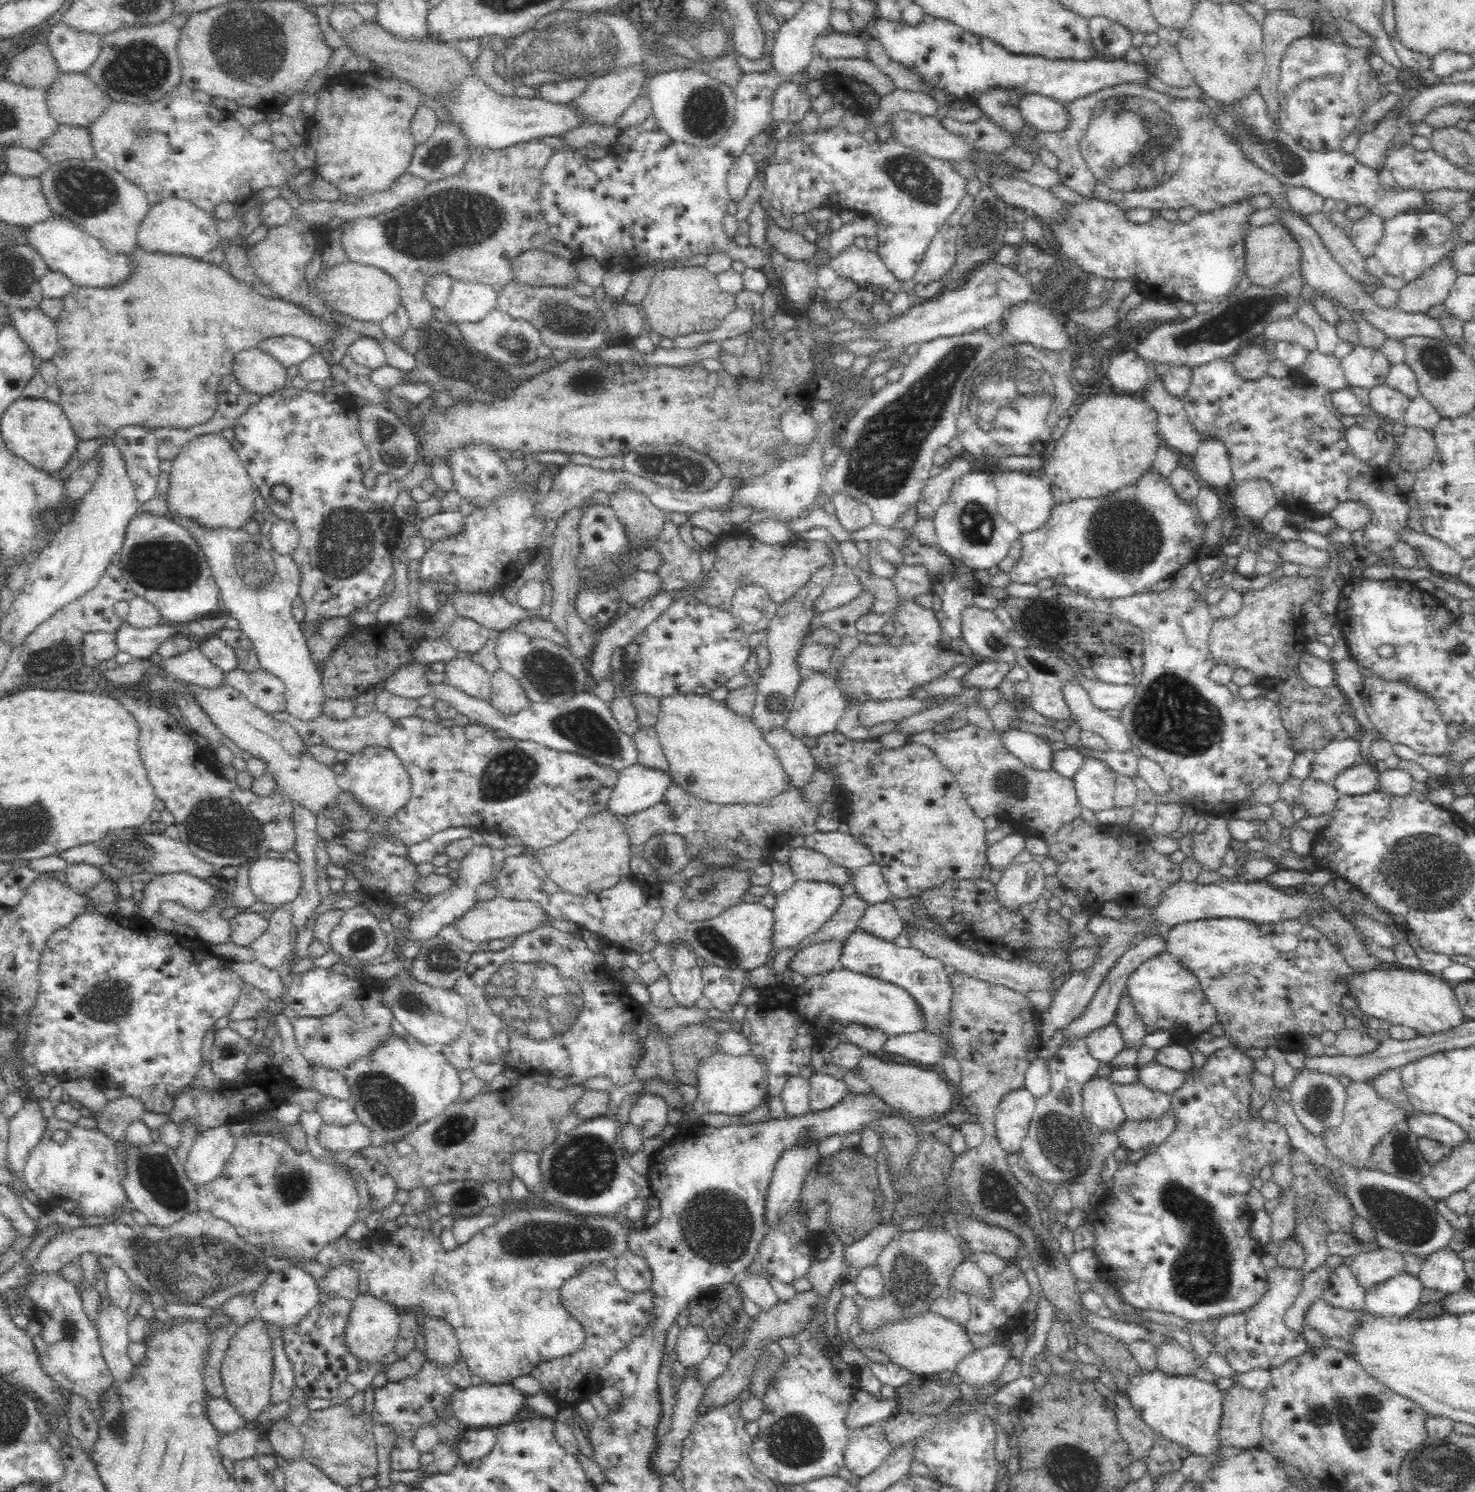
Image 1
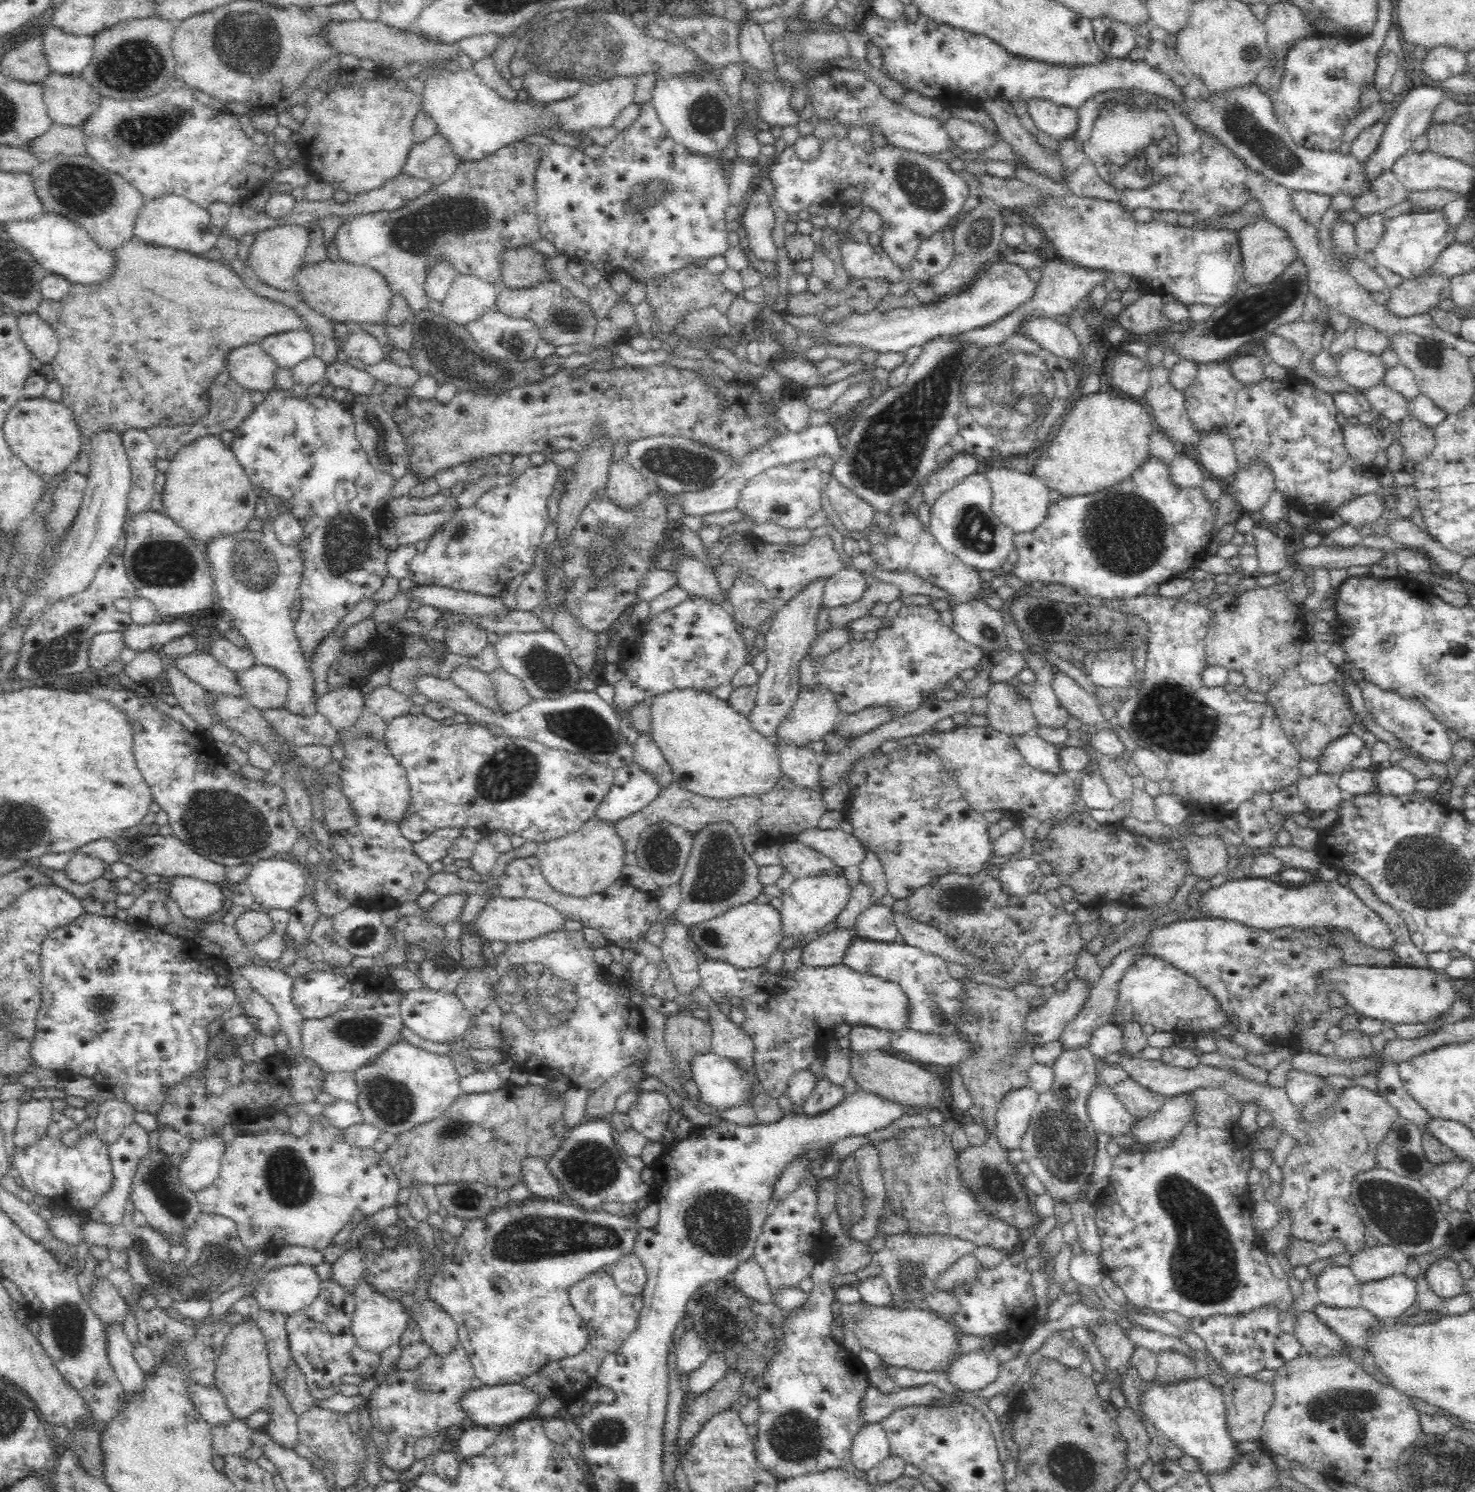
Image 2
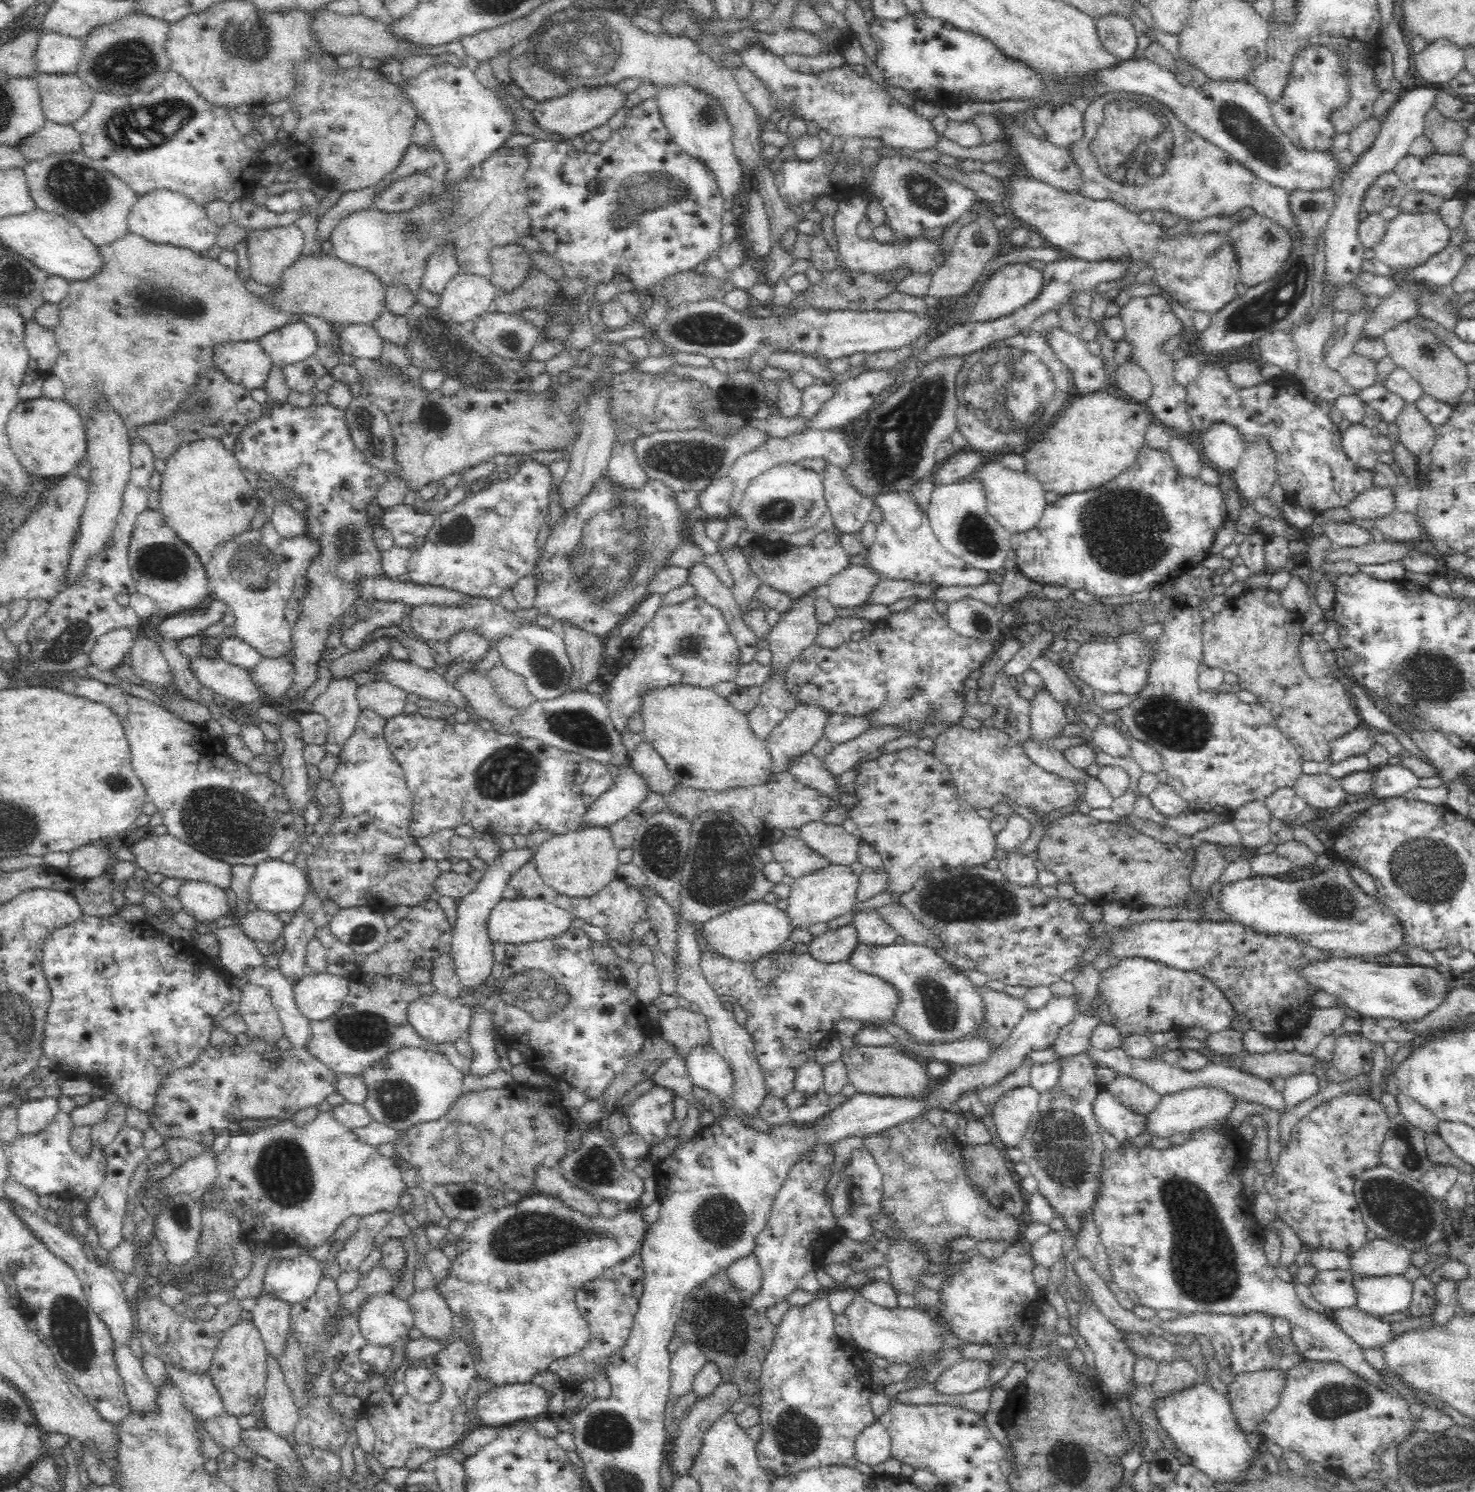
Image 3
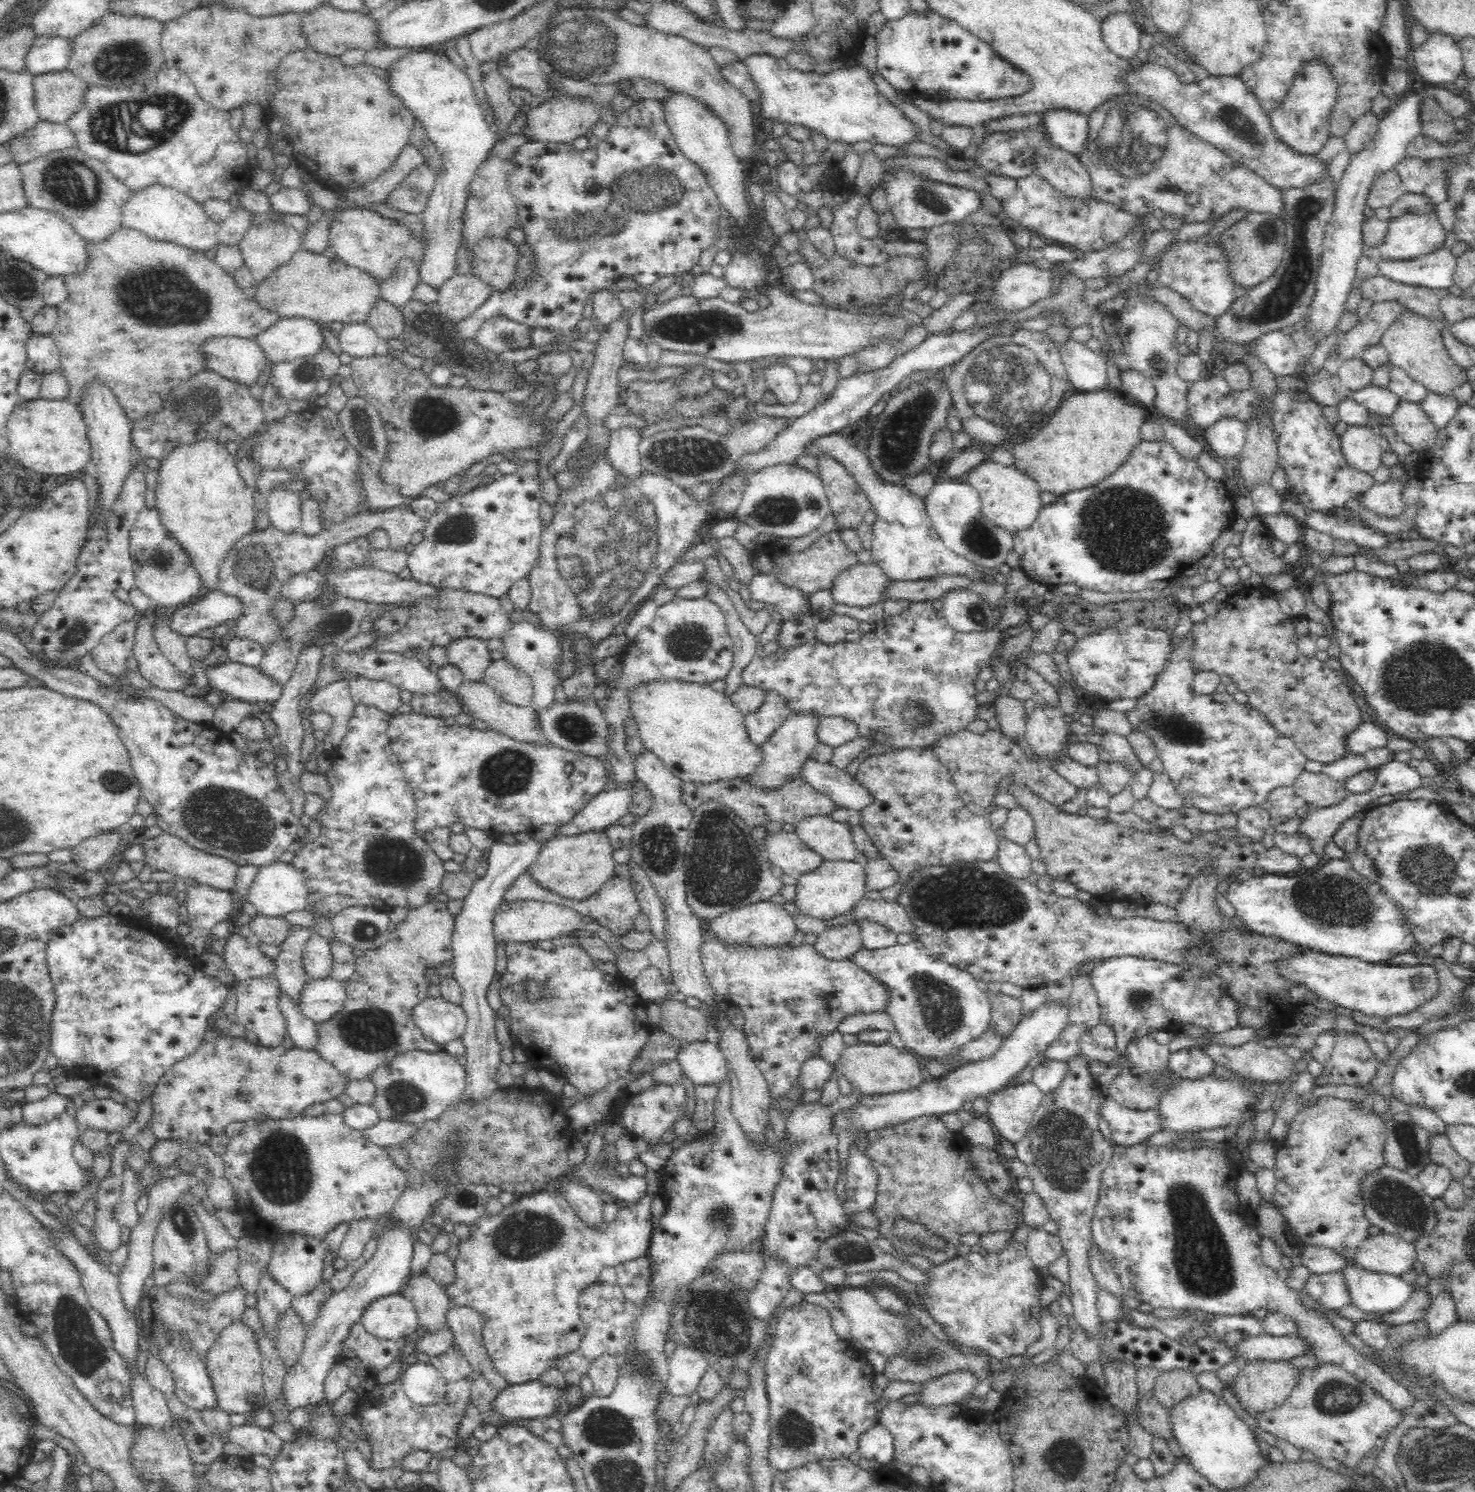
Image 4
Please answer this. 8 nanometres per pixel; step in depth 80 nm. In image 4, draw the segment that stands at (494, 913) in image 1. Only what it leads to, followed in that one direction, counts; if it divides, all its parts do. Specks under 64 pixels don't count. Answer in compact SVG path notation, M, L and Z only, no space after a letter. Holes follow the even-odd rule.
M518 900L518 902L502 902L497 907L493 934L498 942L543 942L547 943L561 935L571 934L576 929L583 928L582 913L572 908L554 902L540 902L538 900Z

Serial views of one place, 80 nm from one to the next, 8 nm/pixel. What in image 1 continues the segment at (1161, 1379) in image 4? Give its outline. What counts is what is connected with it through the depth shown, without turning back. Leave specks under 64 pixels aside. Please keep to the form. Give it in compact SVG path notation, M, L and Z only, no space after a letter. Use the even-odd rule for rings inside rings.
M1169 1337L1157 1346L1157 1369L1170 1376L1194 1375L1199 1367L1196 1357L1175 1339Z

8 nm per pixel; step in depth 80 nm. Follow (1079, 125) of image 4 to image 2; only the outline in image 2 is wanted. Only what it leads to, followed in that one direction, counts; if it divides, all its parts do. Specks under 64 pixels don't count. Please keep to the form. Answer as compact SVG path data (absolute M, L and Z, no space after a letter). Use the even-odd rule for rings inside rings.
M1040 98L1026 102L1028 112L1039 130L1048 134L1054 146L1074 138L1080 118L1078 109L1054 104Z

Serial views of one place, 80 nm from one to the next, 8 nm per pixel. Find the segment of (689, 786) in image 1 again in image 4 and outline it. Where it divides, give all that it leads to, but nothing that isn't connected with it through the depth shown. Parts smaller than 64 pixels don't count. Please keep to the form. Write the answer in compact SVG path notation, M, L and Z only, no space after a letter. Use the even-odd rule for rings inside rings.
M676 679L649 680L625 690L628 715L638 726L638 739L645 750L653 752L674 775L683 781L712 782L745 776L761 761L761 749L754 746L746 737L743 715L733 705L730 697L716 691L711 684L700 684Z

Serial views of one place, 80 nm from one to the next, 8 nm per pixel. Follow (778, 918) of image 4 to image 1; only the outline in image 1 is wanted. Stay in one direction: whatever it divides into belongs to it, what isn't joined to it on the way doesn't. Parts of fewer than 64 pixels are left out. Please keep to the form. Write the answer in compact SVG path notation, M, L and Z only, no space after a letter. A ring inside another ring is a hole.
M674 881L657 883L659 903L663 908L663 916L654 928L654 939L658 945L684 940L703 963L747 971L762 967L766 960L772 957L775 950L774 909L771 910L758 902L742 902L730 906L710 920L688 922L682 920L675 910L677 886L678 882Z

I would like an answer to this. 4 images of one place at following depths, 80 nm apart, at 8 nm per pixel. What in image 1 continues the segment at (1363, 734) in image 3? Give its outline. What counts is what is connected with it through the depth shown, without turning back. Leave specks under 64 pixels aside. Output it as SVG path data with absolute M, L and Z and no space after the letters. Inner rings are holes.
M1347 736L1322 746L1311 756L1310 777L1332 782L1342 770L1358 762L1359 742L1359 736Z

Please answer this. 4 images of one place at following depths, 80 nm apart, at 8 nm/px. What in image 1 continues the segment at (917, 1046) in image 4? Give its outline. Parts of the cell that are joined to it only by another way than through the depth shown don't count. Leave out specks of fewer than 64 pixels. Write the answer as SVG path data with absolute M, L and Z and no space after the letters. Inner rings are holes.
M860 928L852 932L844 942L841 967L904 988L918 1006L922 1026L927 1031L938 1033L951 1025L954 988L951 976L945 972L945 965L940 960L928 957L910 946L898 948L893 941L876 938Z

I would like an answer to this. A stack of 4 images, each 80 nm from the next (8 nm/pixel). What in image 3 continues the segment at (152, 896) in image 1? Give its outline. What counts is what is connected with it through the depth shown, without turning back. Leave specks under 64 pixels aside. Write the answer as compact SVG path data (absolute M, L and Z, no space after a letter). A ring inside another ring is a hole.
M185 880L178 888L177 897L182 903L183 909L195 918L196 923L214 927L217 920L224 918L230 912L228 894L223 888L207 882Z

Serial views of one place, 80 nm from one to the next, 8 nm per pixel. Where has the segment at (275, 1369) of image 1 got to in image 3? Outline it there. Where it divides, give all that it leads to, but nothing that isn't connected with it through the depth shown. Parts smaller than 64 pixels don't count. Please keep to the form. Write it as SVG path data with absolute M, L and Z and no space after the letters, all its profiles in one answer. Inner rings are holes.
M264 1291L257 1296L257 1301L253 1310L253 1323L257 1326L262 1340L265 1342L267 1351L279 1358L284 1346L284 1337L289 1330L290 1314L292 1305L288 1301L282 1299L280 1295L272 1293L272 1291Z

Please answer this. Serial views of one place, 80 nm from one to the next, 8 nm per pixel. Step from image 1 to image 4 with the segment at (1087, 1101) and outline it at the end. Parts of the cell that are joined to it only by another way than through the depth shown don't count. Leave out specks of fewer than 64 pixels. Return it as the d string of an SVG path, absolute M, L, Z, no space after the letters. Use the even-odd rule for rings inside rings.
M1109 1095L1104 1096L1099 1114L1111 1129L1110 1140L1119 1146L1144 1144L1156 1132L1164 1131L1164 1119L1158 1106L1149 1109L1130 1109L1116 1104Z

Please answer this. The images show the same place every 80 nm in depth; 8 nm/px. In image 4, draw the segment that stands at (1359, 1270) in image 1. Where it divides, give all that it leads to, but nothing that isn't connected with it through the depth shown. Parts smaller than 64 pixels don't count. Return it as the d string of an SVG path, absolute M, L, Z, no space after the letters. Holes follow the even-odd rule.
M1386 1231L1369 1235L1359 1245L1354 1263L1374 1272L1402 1275L1410 1272L1418 1260L1416 1245Z

